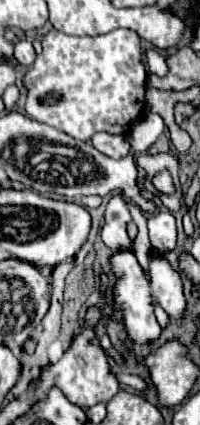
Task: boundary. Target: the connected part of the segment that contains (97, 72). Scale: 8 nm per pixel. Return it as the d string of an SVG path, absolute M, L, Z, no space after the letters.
M50 30L50 32L42 38L42 54L36 56L36 62L34 62L32 68L24 74L22 84L24 84L24 88L28 90L28 94L26 94L26 114L28 114L32 120L50 124L50 126L58 128L60 132L66 132L68 136L72 136L72 138L76 138L76 140L82 140L82 142L90 142L92 136L98 134L98 132L128 134L130 124L144 116L144 106L146 106L146 70L144 70L144 64L142 64L140 38L138 38L138 34L136 34L134 30L114 30L114 32L110 32L110 34L94 36L94 38L92 38L92 36L78 38L78 36L68 36L68 34L60 32L60 30Z

